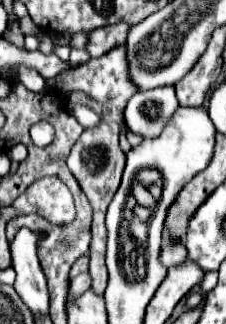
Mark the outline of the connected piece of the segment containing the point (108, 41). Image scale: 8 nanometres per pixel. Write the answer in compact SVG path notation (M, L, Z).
M127 23L95 29L89 33L89 41L87 41L85 49L91 57L101 57L107 51L111 51L115 45L121 45L127 39L127 31L129 31Z

